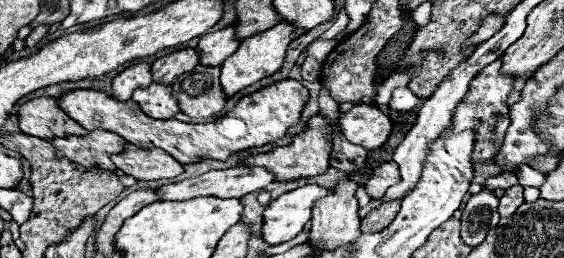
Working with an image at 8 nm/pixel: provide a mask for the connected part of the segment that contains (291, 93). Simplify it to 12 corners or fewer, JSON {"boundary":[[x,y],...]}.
{"boundary":[[298,80],[244,96],[226,116],[154,120],[98,90],[60,96],[86,130],[110,130],[180,164],[284,138],[308,100]]}

